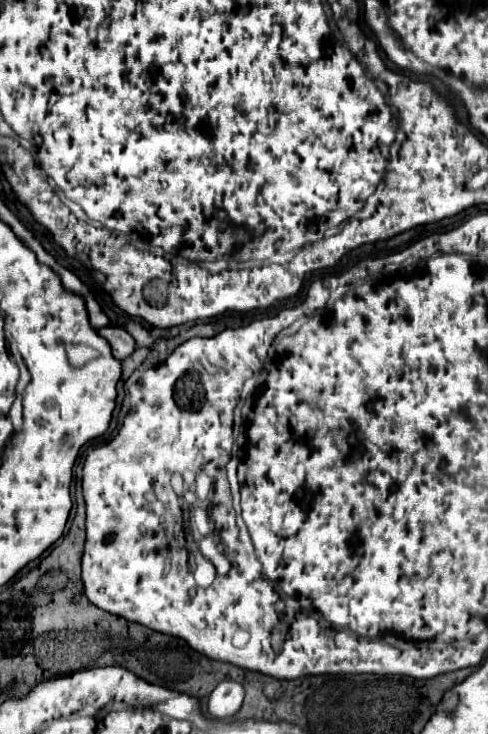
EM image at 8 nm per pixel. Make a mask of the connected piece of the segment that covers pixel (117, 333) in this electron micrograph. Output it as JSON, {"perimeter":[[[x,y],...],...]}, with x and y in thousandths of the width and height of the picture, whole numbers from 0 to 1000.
{"perimeter":[[[215,444],[203,450],[203,458],[211,458],[223,466],[240,490],[256,490],[277,477],[277,463],[268,460],[268,455],[260,450],[252,450],[244,444]]]}

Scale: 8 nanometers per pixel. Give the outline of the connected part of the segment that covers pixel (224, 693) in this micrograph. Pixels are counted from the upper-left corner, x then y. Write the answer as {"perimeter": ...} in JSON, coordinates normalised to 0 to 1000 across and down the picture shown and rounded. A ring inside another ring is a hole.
{"perimeter":[[[477,926],[453,929],[428,948],[428,973],[436,978],[477,978],[498,956],[498,935]]]}

